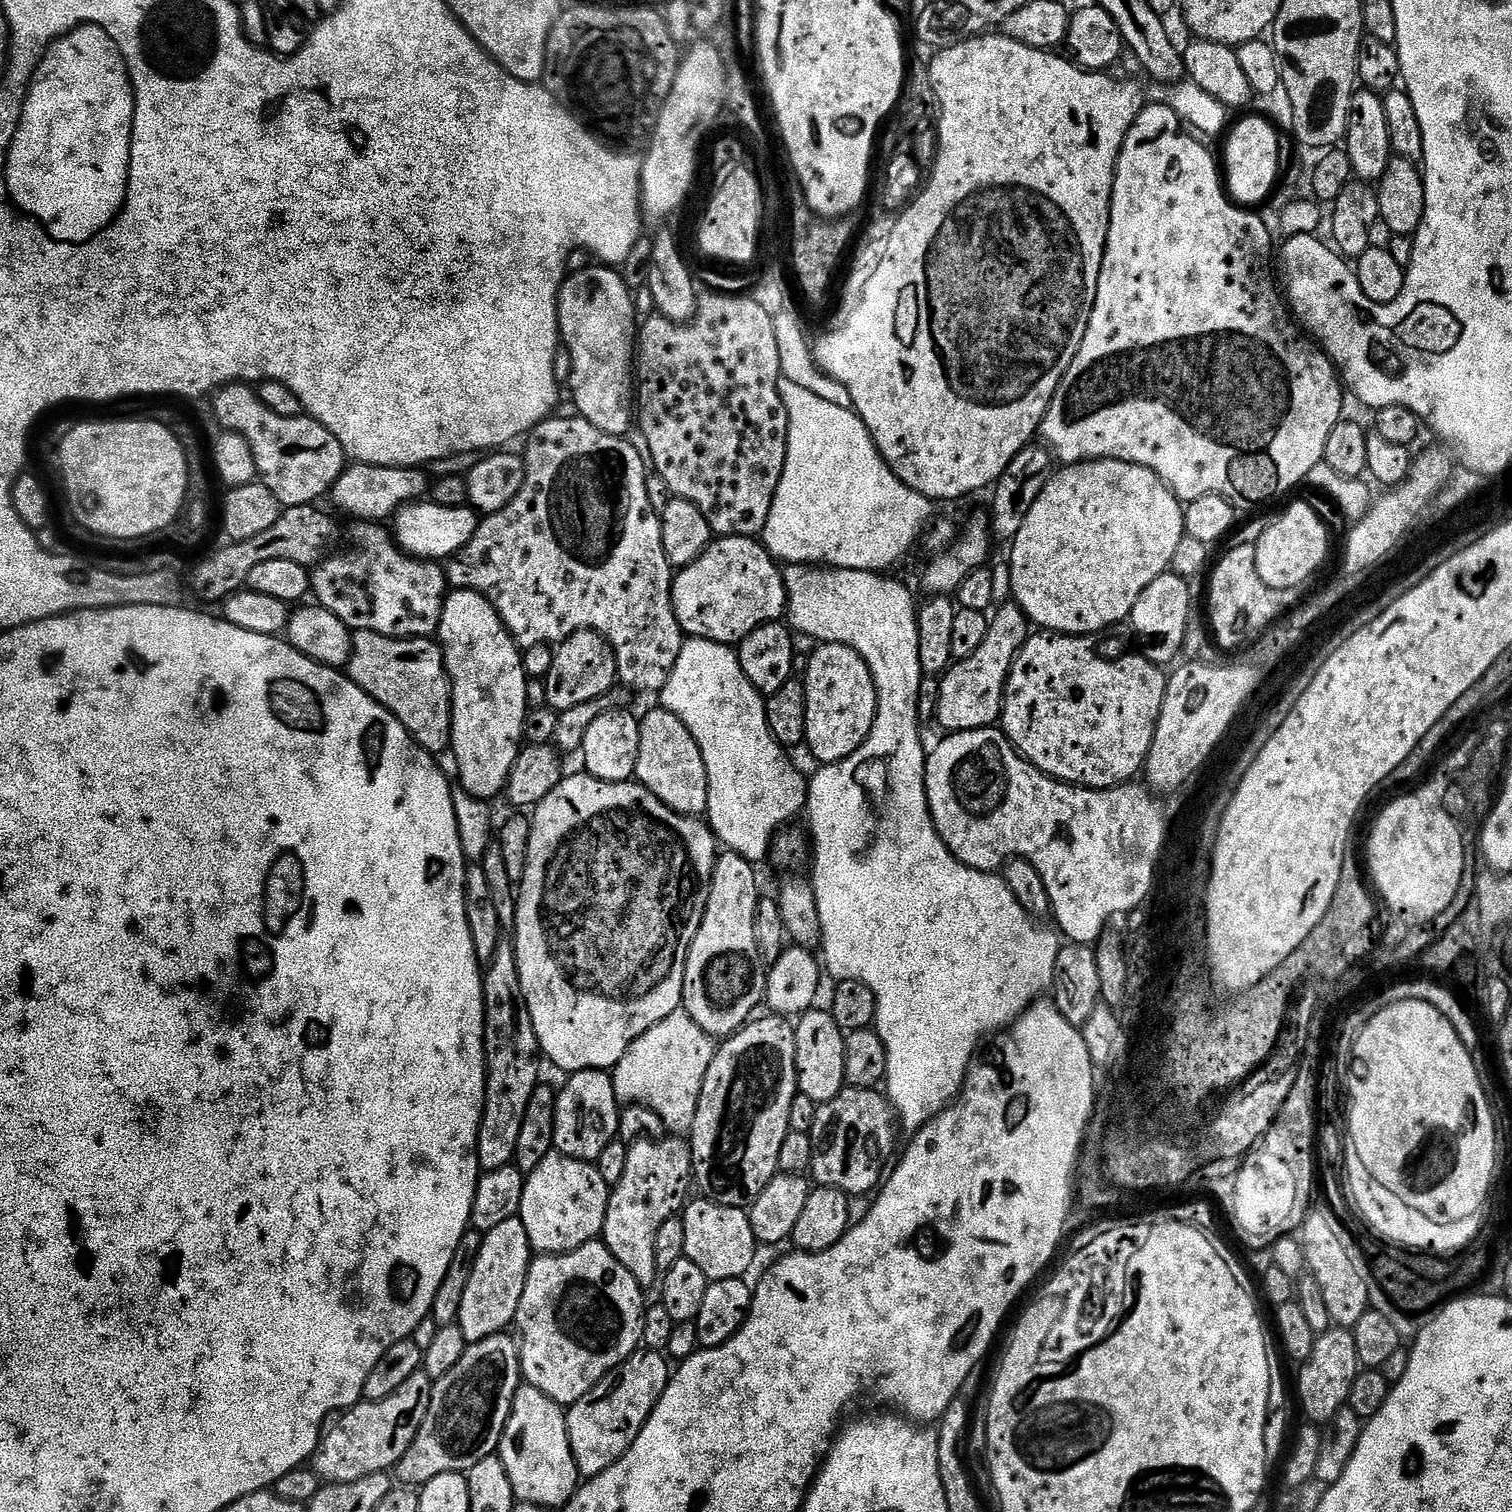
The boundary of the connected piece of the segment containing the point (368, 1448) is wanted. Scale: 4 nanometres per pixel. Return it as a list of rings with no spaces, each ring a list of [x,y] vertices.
[[[423,1371],[415,1372],[398,1390],[381,1400],[361,1399],[353,1408],[345,1408],[323,1429],[320,1445],[310,1461],[311,1471],[329,1484],[364,1480],[375,1472],[395,1469],[412,1445],[420,1423],[430,1410],[432,1388]]]

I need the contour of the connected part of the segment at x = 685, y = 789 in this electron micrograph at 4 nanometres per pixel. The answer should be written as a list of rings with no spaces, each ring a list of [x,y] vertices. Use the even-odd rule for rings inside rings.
[[[662,706],[655,707],[639,717],[640,741],[635,779],[679,816],[703,817],[708,810],[708,775],[706,762],[702,762],[702,750],[698,750],[698,742],[694,742],[694,734],[686,730],[682,718]]]

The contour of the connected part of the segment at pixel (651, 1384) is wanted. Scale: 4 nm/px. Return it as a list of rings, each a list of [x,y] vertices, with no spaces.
[[[633,1351],[628,1360],[603,1376],[585,1396],[578,1398],[578,1402],[574,1402],[567,1409],[570,1450],[574,1454],[574,1462],[581,1477],[591,1478],[602,1474],[602,1470],[614,1466],[614,1462],[618,1462],[618,1458],[622,1458],[622,1454],[630,1450],[634,1438],[638,1438],[642,1426],[650,1418],[656,1403],[662,1398],[670,1379],[669,1361],[661,1356],[656,1352]]]

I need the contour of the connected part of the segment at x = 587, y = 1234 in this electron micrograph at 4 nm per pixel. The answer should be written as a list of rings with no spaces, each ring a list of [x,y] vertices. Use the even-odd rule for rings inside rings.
[[[551,1151],[538,1162],[533,1172],[527,1173],[520,1203],[520,1221],[526,1226],[526,1234],[532,1243],[533,1253],[550,1254],[576,1248],[586,1240],[599,1237],[604,1231],[608,1209],[609,1181],[605,1180],[599,1167],[587,1160],[572,1158],[558,1151]]]

